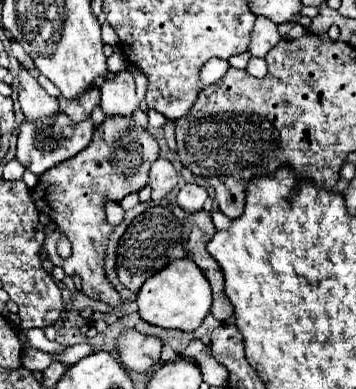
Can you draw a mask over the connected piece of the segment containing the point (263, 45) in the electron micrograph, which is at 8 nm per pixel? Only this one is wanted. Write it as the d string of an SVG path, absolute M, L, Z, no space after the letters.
M264 16L256 18L254 30L252 30L252 42L250 42L250 54L264 58L274 44L278 44L278 40L282 40L282 36L278 34L276 24L272 24L270 20L266 20Z

